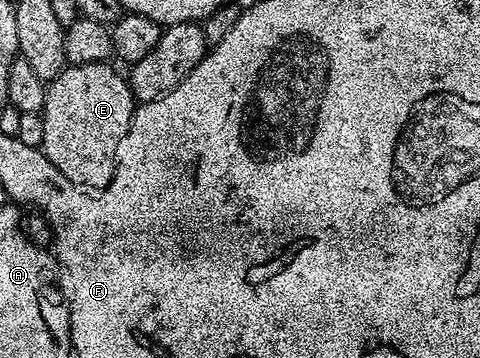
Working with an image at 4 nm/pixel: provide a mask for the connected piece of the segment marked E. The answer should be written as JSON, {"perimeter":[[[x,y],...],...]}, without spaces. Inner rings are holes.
{"perimeter":[[[78,63],[65,66],[58,77],[54,77],[47,84],[44,92],[44,110],[42,116],[45,123],[45,135],[42,150],[46,157],[54,163],[55,168],[74,183],[74,185],[90,189],[103,189],[114,177],[116,172],[116,154],[118,141],[126,137],[130,129],[130,121],[134,110],[132,88],[122,74],[108,63]]]}

